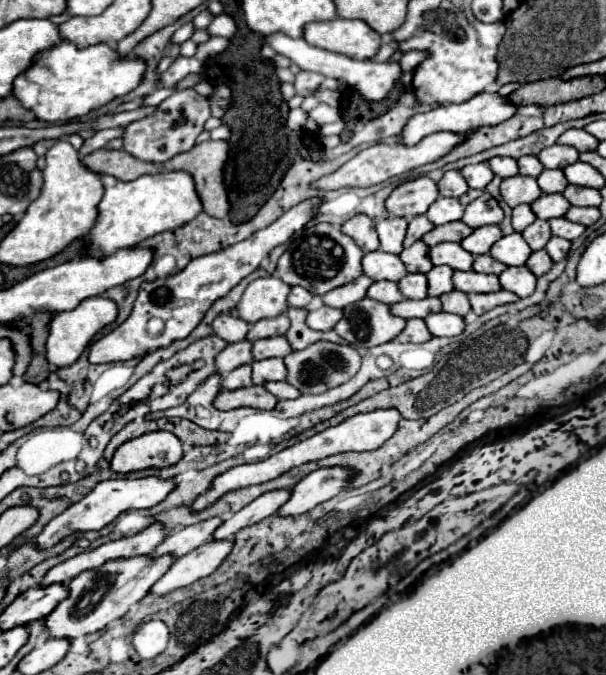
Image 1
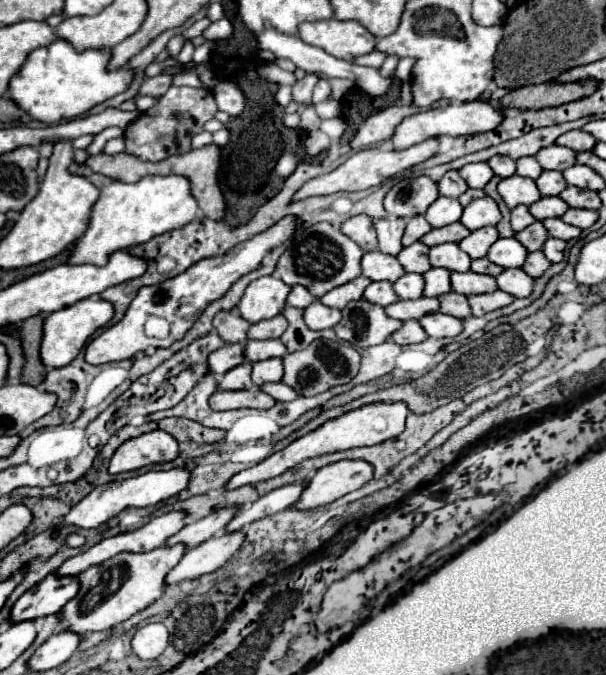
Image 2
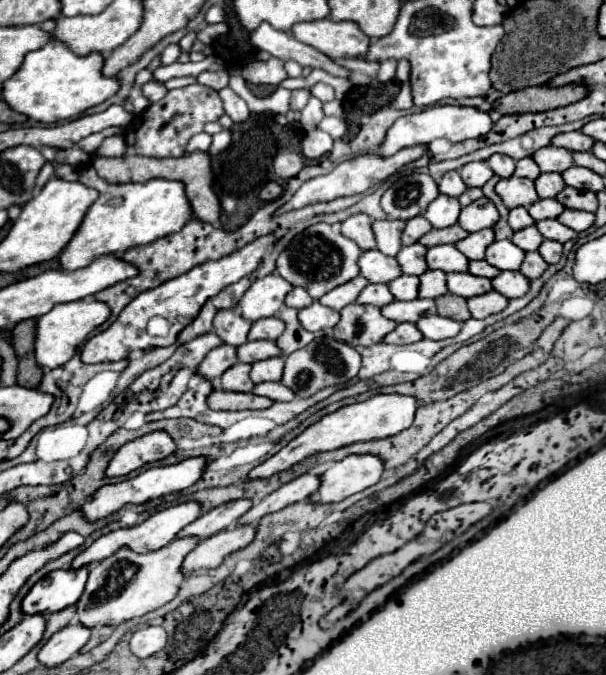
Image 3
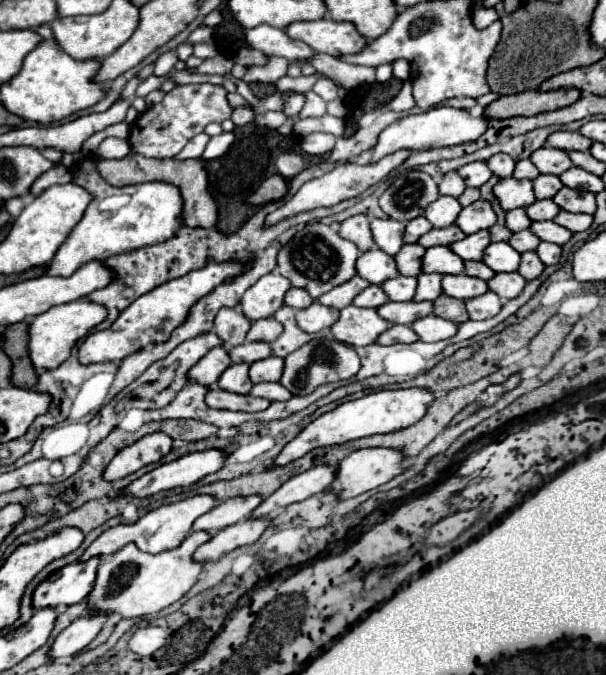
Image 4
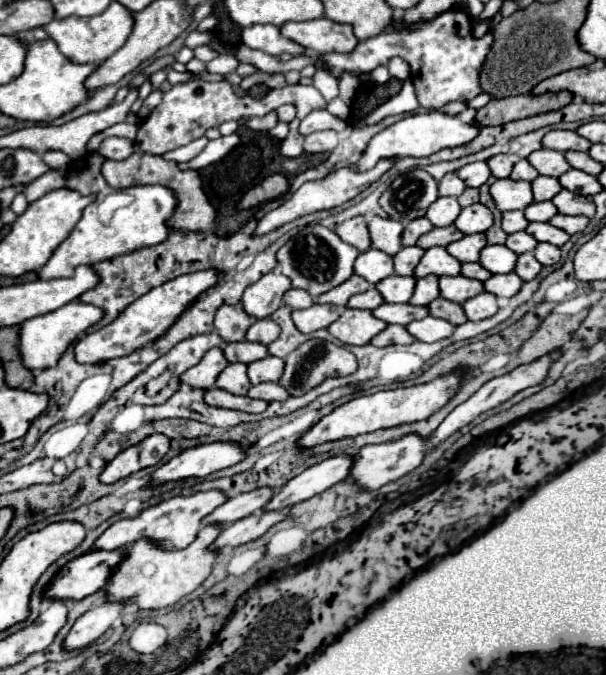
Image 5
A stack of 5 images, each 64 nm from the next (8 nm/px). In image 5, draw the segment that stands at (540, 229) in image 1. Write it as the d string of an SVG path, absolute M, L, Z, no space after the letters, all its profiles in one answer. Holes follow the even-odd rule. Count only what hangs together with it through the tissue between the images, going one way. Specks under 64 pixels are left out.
M514 232L514 234L510 234L508 240L506 240L506 246L508 246L514 254L530 252L530 250L536 248L536 244L538 244L538 242L536 242L530 234L526 234L526 232Z

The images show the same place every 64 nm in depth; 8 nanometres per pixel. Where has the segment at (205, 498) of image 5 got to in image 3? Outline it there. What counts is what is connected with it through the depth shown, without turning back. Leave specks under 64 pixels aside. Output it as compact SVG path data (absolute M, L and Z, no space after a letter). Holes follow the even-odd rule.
M182 502L182 504L176 504L176 506L170 506L170 508L164 508L160 512L154 512L152 516L148 516L144 522L140 522L138 526L132 526L132 528L120 528L120 530L112 530L104 536L100 536L92 546L88 546L84 552L80 552L72 566L74 570L82 568L82 566L88 566L92 562L98 562L98 560L104 560L108 556L112 556L116 550L120 550L122 546L128 546L132 548L134 552L154 552L154 550L160 550L164 546L168 546L170 542L176 540L178 532L188 526L190 522L194 522L200 514L202 514L202 504L200 502Z

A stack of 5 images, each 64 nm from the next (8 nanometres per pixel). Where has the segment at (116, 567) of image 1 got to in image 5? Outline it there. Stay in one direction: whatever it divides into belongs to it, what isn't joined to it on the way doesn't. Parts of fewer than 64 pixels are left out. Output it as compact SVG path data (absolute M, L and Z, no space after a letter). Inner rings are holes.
M204 524L198 538L184 550L162 550L152 540L138 540L128 548L126 560L114 570L108 588L108 600L118 602L126 600L138 604L140 608L166 608L176 604L182 596L196 590L212 572L212 566L218 558L218 550L210 550L218 534L222 532L220 524Z

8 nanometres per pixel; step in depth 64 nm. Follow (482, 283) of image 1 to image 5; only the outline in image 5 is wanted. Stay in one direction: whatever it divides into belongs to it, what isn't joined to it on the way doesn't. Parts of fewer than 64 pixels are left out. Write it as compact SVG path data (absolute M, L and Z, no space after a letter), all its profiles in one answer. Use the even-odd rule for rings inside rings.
M442 276L442 278L438 278L438 284L440 284L440 296L450 302L456 302L456 304L462 304L468 298L472 298L484 290L482 282L478 282L474 278L466 278L466 276L454 276L454 278Z

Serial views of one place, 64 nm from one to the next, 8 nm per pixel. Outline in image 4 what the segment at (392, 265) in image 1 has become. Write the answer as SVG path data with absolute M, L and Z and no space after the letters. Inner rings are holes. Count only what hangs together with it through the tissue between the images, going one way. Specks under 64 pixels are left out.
M370 248L368 252L362 252L356 260L356 272L370 284L382 284L388 278L394 278L398 274L396 262L386 252L380 252L380 248Z

